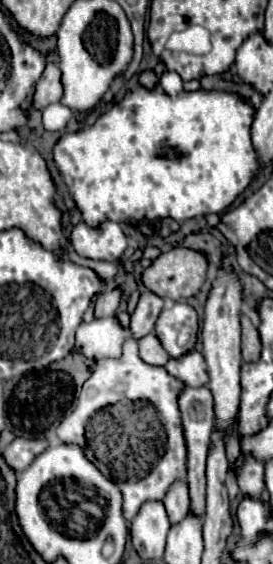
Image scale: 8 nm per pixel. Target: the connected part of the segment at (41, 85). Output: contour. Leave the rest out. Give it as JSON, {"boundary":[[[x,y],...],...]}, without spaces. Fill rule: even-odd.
{"boundary":[[[49,63],[45,67],[45,73],[41,75],[41,81],[37,81],[35,91],[35,107],[43,109],[49,103],[61,101],[63,97],[63,83],[61,83],[61,69],[57,63]]]}

